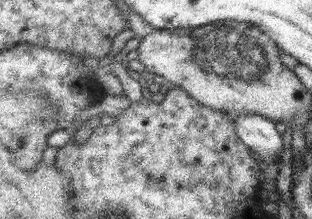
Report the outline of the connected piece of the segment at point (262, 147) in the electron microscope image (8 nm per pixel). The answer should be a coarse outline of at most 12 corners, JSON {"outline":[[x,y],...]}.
{"outline":[[260,115],[235,116],[237,135],[258,154],[265,192],[275,190],[283,136]]}

